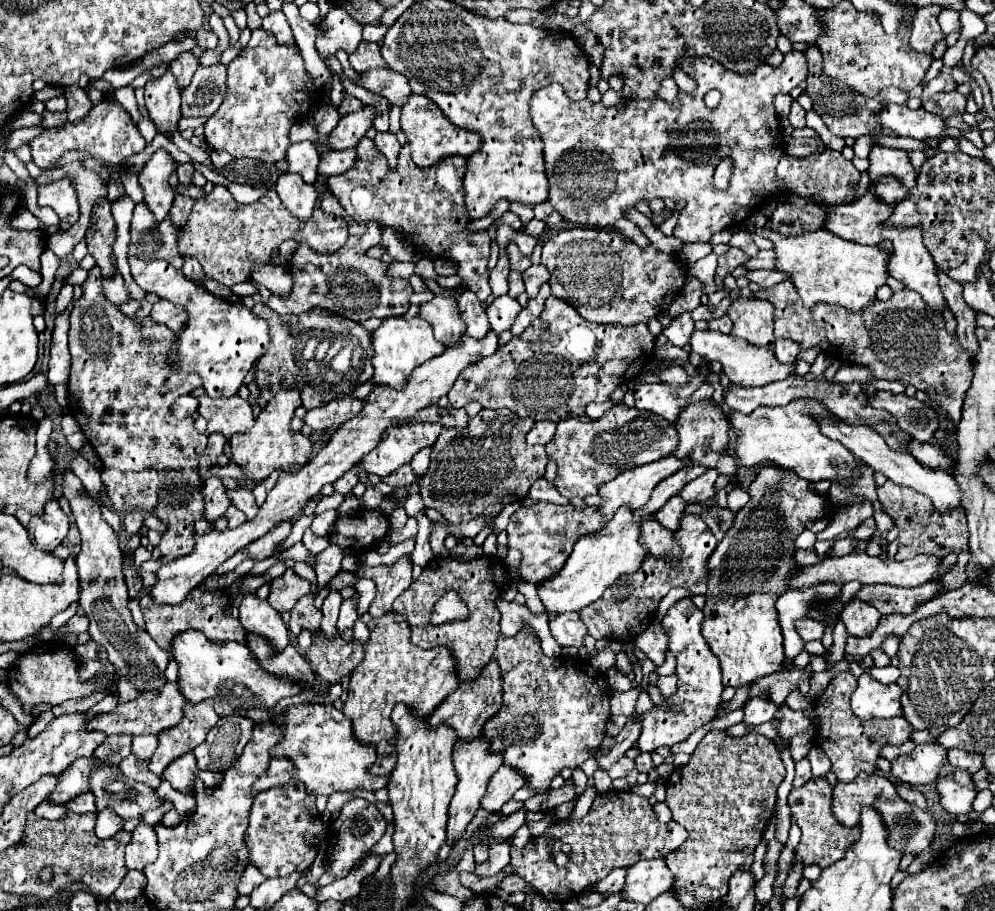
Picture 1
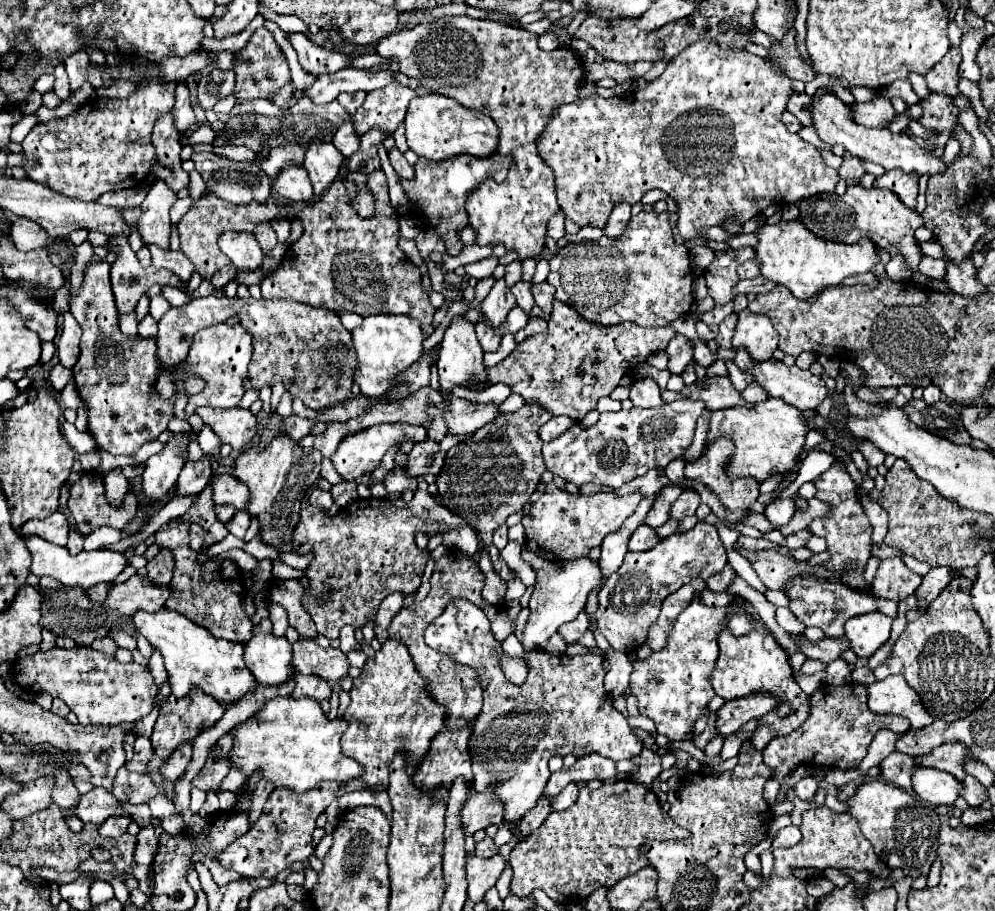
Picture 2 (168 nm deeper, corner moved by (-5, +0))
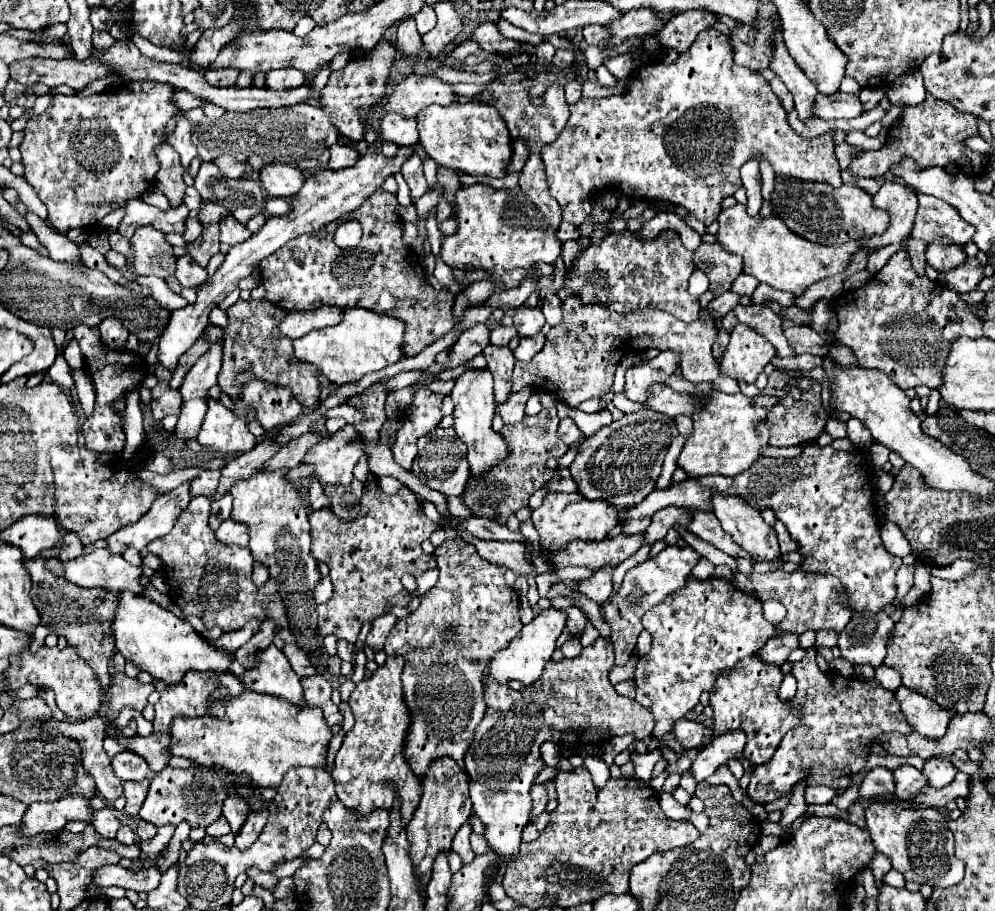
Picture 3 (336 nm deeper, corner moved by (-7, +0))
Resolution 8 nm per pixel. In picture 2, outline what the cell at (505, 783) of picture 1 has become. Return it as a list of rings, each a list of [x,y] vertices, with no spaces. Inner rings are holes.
[[[488,789],[472,795],[464,805],[464,829],[466,835],[474,835],[478,829],[486,829],[488,825],[500,825],[504,813],[504,803],[496,799],[496,795]]]

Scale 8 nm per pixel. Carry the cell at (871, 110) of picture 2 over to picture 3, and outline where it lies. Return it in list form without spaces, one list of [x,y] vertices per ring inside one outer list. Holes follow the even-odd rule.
[[[848,93],[816,95],[812,113],[820,119],[854,119],[862,115],[862,103],[856,95]]]

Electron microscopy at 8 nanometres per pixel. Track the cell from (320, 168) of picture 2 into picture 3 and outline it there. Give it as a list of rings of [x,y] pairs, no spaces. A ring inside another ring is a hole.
[[[334,145],[330,149],[330,161],[328,161],[328,167],[330,169],[344,169],[344,167],[352,167],[356,161],[358,161],[358,151],[348,147],[348,145]]]

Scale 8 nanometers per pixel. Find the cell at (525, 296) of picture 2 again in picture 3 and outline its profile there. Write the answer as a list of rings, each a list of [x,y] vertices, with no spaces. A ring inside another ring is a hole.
[[[520,307],[514,315],[514,327],[518,329],[520,337],[534,337],[542,329],[544,323],[546,321],[544,321],[540,307],[534,307],[534,309]]]

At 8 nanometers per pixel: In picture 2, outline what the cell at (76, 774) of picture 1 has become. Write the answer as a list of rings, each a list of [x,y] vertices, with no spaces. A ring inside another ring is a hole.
[[[46,775],[36,781],[28,781],[24,791],[20,795],[10,795],[2,807],[12,815],[12,819],[22,819],[28,817],[36,811],[48,809],[52,801],[52,791],[56,789],[56,777]]]

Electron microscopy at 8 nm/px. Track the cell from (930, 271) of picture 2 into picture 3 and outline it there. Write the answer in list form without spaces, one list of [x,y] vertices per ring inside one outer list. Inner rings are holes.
[[[908,239],[908,255],[912,259],[912,265],[916,271],[924,273],[924,265],[926,265],[926,257],[924,257],[924,251],[926,251],[926,243],[918,241],[918,239]]]

